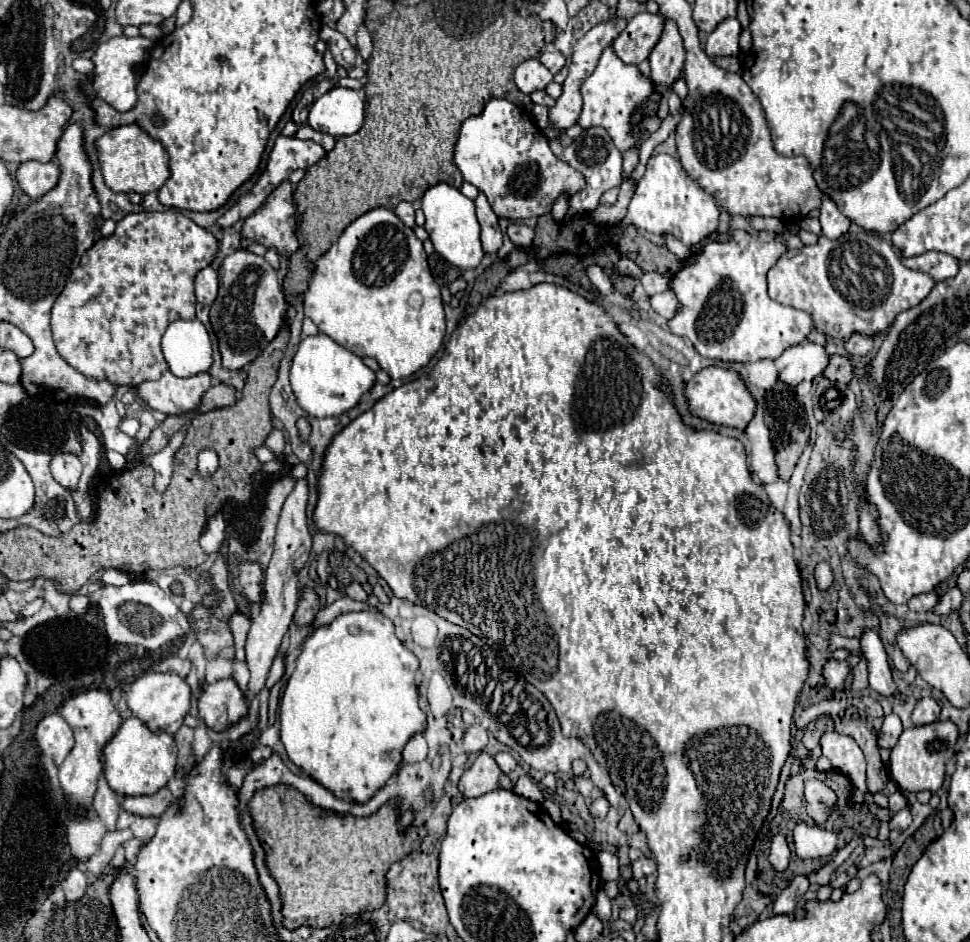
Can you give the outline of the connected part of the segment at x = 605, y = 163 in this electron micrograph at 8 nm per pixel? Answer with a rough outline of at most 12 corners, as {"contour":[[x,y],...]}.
{"contour":[[600,126],[562,150],[586,188],[568,202],[566,220],[598,206],[622,184],[622,154]]}

